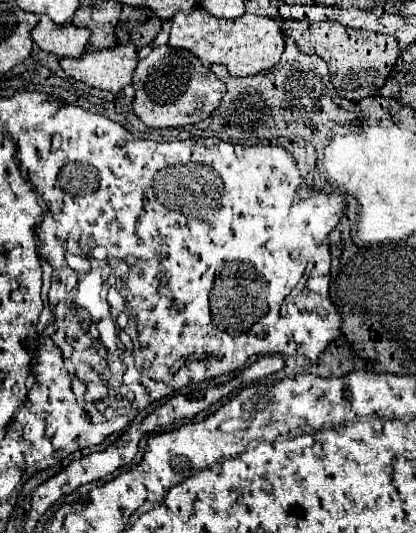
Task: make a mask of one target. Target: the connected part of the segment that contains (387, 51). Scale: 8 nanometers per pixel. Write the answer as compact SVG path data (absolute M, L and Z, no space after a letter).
M282 19L282 25L284 25L284 29L292 31L290 37L294 39L296 47L302 53L306 53L306 55L316 53L320 59L326 59L326 65L330 71L330 81L332 81L334 89L338 91L338 95L342 95L344 99L350 99L350 101L360 101L364 97L376 95L400 55L398 41L392 35L352 29L352 27L344 27L340 23L332 23L332 21L306 23L306 21Z

